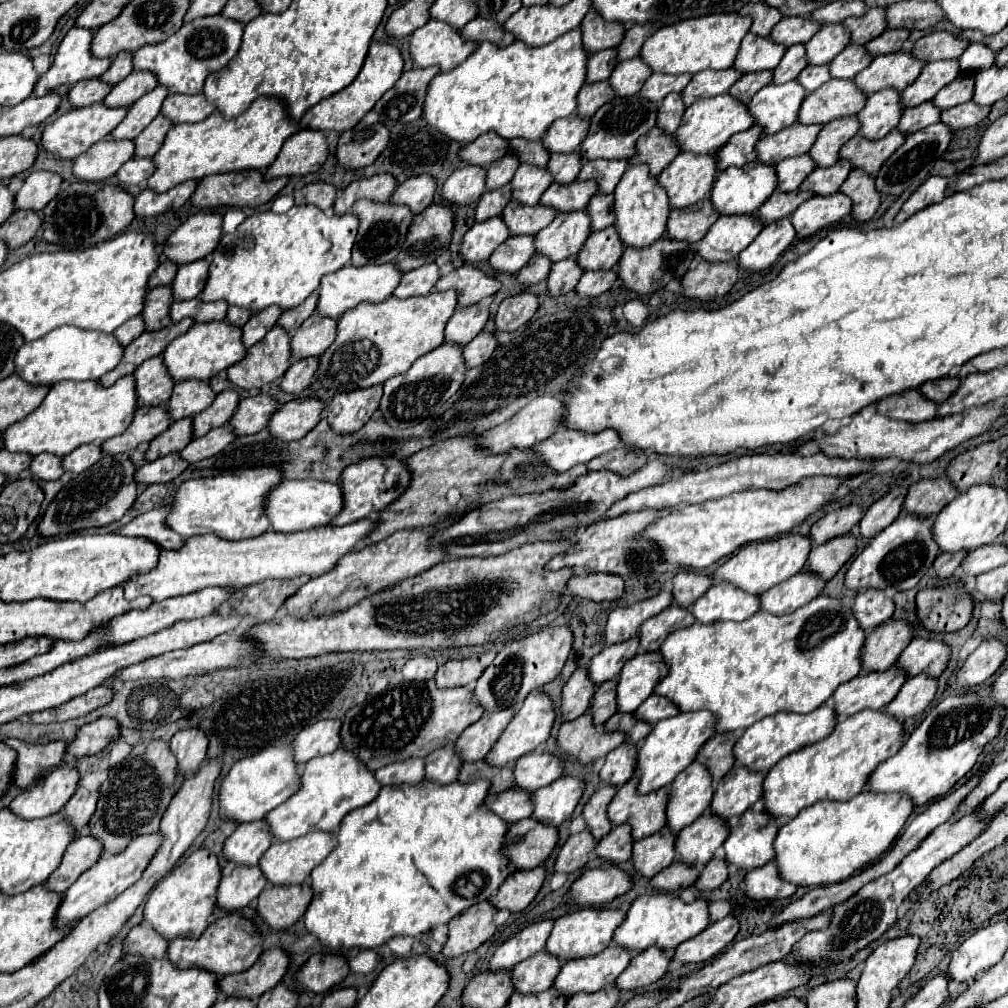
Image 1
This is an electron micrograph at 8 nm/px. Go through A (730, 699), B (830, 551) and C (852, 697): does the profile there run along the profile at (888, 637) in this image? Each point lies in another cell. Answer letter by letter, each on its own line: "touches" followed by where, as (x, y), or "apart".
A: touches (859, 652)
B: apart
C: touches (878, 671)

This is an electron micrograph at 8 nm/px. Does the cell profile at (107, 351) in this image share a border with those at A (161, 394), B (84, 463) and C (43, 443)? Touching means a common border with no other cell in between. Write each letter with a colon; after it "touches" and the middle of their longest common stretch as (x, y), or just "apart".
A: apart
B: apart
C: touches (74, 381)

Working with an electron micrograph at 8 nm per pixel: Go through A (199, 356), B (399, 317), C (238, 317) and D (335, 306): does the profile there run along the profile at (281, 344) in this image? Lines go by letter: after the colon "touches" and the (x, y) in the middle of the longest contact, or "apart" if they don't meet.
A: touches (237, 361)
B: apart
C: apart
D: apart

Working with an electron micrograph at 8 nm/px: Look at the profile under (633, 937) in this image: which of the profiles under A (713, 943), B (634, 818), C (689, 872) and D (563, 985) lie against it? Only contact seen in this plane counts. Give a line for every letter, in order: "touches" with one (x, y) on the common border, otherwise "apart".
A: touches (690, 938)
B: apart
C: touches (667, 892)
D: touches (622, 948)

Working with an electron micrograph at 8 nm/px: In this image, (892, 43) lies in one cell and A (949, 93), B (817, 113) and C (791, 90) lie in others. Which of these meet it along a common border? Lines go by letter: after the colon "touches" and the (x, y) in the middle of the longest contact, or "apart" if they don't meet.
A: apart
B: apart
C: apart

